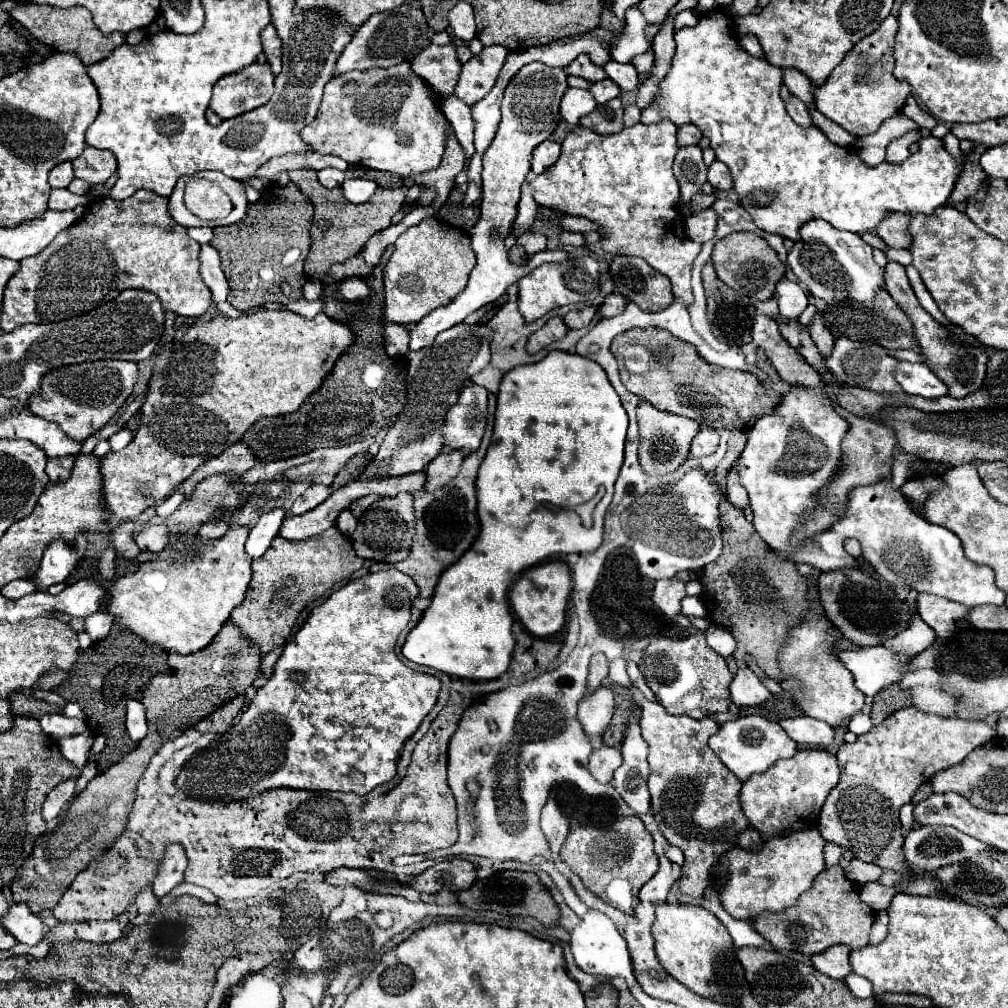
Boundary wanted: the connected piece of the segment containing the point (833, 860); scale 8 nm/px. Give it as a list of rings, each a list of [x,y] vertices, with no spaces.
[[[827,843],[827,845],[825,845],[825,861],[827,861],[827,865],[837,865],[841,853],[843,853],[843,849],[841,849],[839,845]]]

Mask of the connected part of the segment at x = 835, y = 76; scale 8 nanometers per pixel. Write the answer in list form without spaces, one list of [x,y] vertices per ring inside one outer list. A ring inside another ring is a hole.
[[[889,15],[875,33],[867,35],[845,55],[845,59],[831,71],[825,85],[815,91],[817,111],[853,133],[853,137],[875,133],[883,121],[901,113],[907,97],[911,95],[911,85],[893,77],[893,41],[897,27],[897,19]]]

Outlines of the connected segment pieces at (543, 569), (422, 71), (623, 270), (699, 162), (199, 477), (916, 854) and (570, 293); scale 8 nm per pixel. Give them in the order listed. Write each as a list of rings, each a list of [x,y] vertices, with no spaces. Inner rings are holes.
[[[549,561],[527,569],[521,575],[521,579],[513,585],[509,593],[509,601],[515,615],[521,619],[521,623],[527,627],[531,635],[549,637],[561,631],[561,627],[565,625],[565,607],[567,607],[569,593],[571,593],[571,573],[567,563]]]
[[[453,43],[443,47],[429,45],[417,57],[413,57],[411,69],[429,85],[433,85],[433,89],[439,85],[437,89],[441,95],[451,95],[461,73],[461,63]]]
[[[615,257],[609,273],[619,293],[649,313],[667,309],[675,299],[669,279],[649,267],[643,259]]]
[[[699,145],[679,147],[673,163],[673,173],[679,181],[681,201],[689,203],[695,193],[701,191],[701,185],[707,181],[707,167],[703,163],[703,153]]]
[[[239,441],[239,443],[231,445],[229,449],[225,449],[219,457],[213,457],[213,459],[201,463],[195,469],[195,473],[177,487],[175,493],[183,493],[185,499],[189,499],[189,493],[193,493],[193,489],[197,487],[197,483],[201,483],[205,477],[219,475],[219,473],[231,473],[231,475],[239,475],[241,477],[253,465],[255,465],[253,453],[247,449],[245,443]]]
[[[929,825],[929,827],[919,827],[913,829],[903,843],[903,853],[905,853],[905,861],[907,865],[911,865],[911,869],[915,871],[923,871],[923,869],[933,869],[937,871],[939,867],[951,865],[951,863],[959,863],[965,859],[971,859],[973,855],[981,853],[981,851],[989,851],[991,847],[973,839],[971,835],[955,829],[955,827],[945,827],[945,825]]]
[[[585,255],[585,259],[567,259],[565,263],[543,263],[519,281],[519,311],[527,321],[535,321],[555,307],[595,299],[599,285],[599,263],[589,255]]]

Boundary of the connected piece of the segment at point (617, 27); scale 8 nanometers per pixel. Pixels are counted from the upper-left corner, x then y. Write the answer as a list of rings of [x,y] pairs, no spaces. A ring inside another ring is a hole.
[[[605,7],[601,13],[601,27],[611,29],[617,37],[617,45],[611,49],[611,57],[619,63],[629,63],[633,55],[645,53],[651,47],[651,41],[645,37],[645,27],[649,23],[645,17],[639,13],[637,7],[631,7],[625,17],[625,25],[609,9]]]

